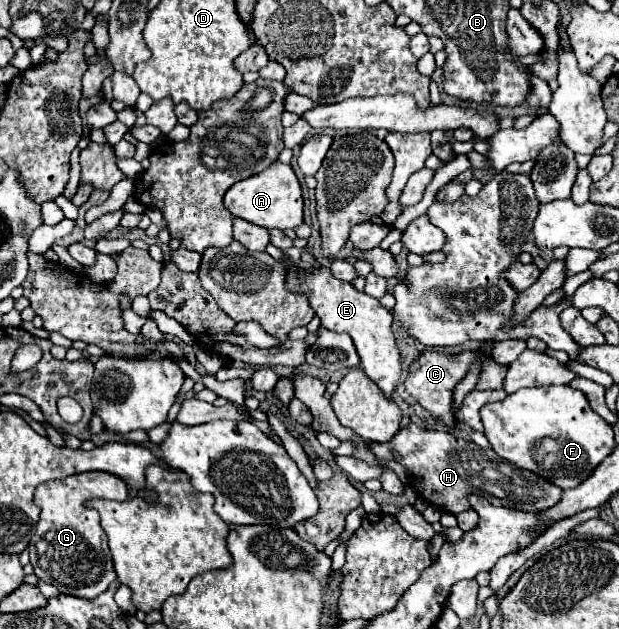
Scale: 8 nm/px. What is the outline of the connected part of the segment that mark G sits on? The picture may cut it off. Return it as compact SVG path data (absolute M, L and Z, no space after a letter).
M82 472L62 480L44 482L34 492L34 502L40 508L40 522L28 546L34 574L42 582L58 586L62 594L78 598L96 598L116 582L108 536L104 536L104 530L100 528L96 510L86 506L92 498L126 500L128 484L110 472Z

